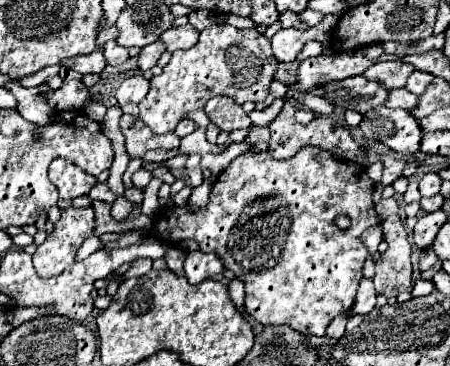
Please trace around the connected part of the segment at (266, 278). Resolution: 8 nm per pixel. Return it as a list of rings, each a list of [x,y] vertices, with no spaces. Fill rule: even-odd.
[[[304,147],[302,151],[298,151],[292,159],[286,161],[276,161],[268,151],[246,151],[244,155],[238,155],[216,179],[216,183],[212,185],[212,193],[208,199],[208,205],[204,209],[190,209],[188,205],[176,207],[176,209],[158,209],[156,215],[152,217],[152,231],[150,235],[158,237],[164,243],[178,243],[178,241],[186,241],[186,239],[194,239],[200,245],[200,251],[210,253],[216,251],[218,255],[222,255],[222,261],[226,265],[226,269],[234,271],[236,277],[246,285],[246,301],[244,301],[244,309],[250,317],[254,317],[258,323],[262,325],[284,325],[288,323],[292,329],[304,333],[304,335],[326,335],[326,327],[330,325],[330,321],[336,315],[348,313],[354,305],[354,297],[356,297],[356,289],[358,283],[362,279],[362,269],[364,269],[364,261],[368,259],[370,251],[366,249],[366,245],[360,241],[360,235],[364,229],[368,227],[382,227],[382,219],[378,219],[376,211],[374,211],[374,203],[372,203],[372,193],[374,193],[374,181],[366,175],[366,167],[358,167],[358,163],[346,163],[344,159],[334,157],[328,151],[322,151],[318,147]],[[336,215],[348,215],[352,219],[352,225],[348,229],[338,229],[334,223]]]

